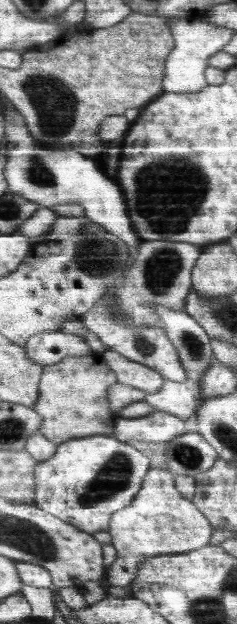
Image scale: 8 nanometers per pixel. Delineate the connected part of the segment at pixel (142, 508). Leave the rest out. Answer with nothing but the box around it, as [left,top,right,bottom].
[109,469,215,587]

